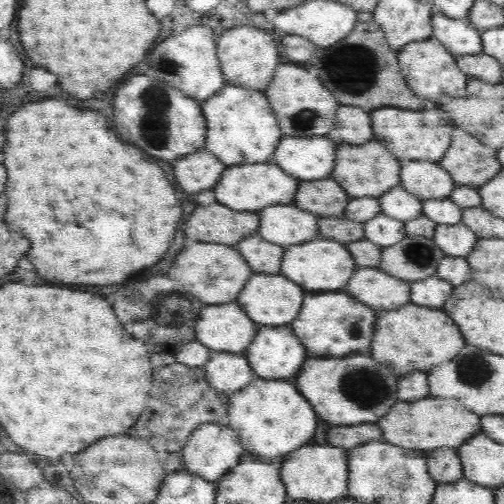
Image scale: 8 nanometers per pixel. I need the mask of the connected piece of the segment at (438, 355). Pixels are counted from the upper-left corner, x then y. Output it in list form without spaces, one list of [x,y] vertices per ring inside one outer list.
[[[406,304],[398,310],[388,310],[378,316],[376,334],[372,338],[370,354],[392,368],[396,374],[410,374],[414,370],[430,370],[432,366],[452,360],[462,348],[464,338],[458,326],[442,310]]]

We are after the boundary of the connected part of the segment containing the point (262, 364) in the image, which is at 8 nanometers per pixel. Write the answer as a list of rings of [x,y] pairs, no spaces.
[[[284,326],[262,328],[243,352],[260,378],[288,380],[298,374],[306,360],[306,347]]]

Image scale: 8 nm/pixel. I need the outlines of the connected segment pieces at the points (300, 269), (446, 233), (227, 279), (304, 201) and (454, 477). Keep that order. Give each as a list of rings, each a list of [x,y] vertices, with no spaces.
[[[314,238],[306,244],[290,246],[281,262],[279,274],[299,284],[306,290],[340,290],[346,286],[346,282],[355,273],[356,264],[352,260],[353,256],[336,240],[330,238]]]
[[[460,222],[453,225],[438,225],[432,239],[446,255],[465,257],[479,238],[474,231]]]
[[[186,242],[186,248],[176,256],[176,262],[170,270],[172,280],[180,280],[189,295],[196,296],[198,304],[206,305],[224,304],[232,302],[244,288],[246,281],[254,272],[246,264],[246,260],[230,246],[212,244],[212,242]]]
[[[334,180],[301,181],[294,204],[320,216],[340,216],[350,196]]]
[[[442,447],[424,453],[427,456],[428,472],[439,483],[453,483],[463,478],[462,461],[456,449]]]

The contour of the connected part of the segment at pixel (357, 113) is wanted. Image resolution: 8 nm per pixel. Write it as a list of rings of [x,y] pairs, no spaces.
[[[340,105],[334,127],[340,140],[350,142],[351,145],[374,140],[371,113],[360,110],[360,107]]]

